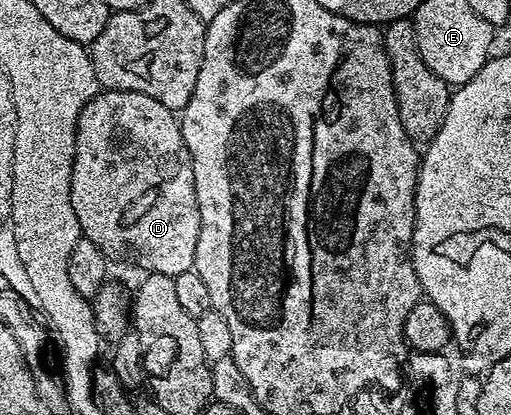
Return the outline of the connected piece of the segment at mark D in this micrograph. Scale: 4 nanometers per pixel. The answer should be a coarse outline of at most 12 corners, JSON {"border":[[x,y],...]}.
{"border":[[101,90],[70,205],[109,261],[193,270],[200,214],[177,112]]}

